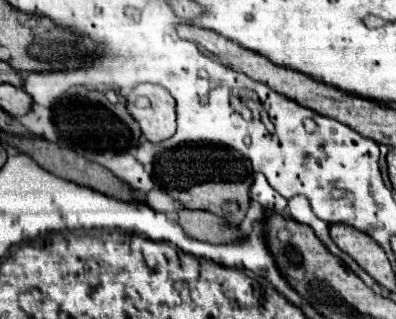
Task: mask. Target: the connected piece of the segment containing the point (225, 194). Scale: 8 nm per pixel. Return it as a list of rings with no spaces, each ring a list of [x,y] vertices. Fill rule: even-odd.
[[[186,143],[158,153],[154,157],[154,179],[186,209],[206,209],[210,213],[218,213],[232,225],[242,223],[250,203],[248,193],[254,183],[252,167],[246,157],[228,147],[212,143]]]

